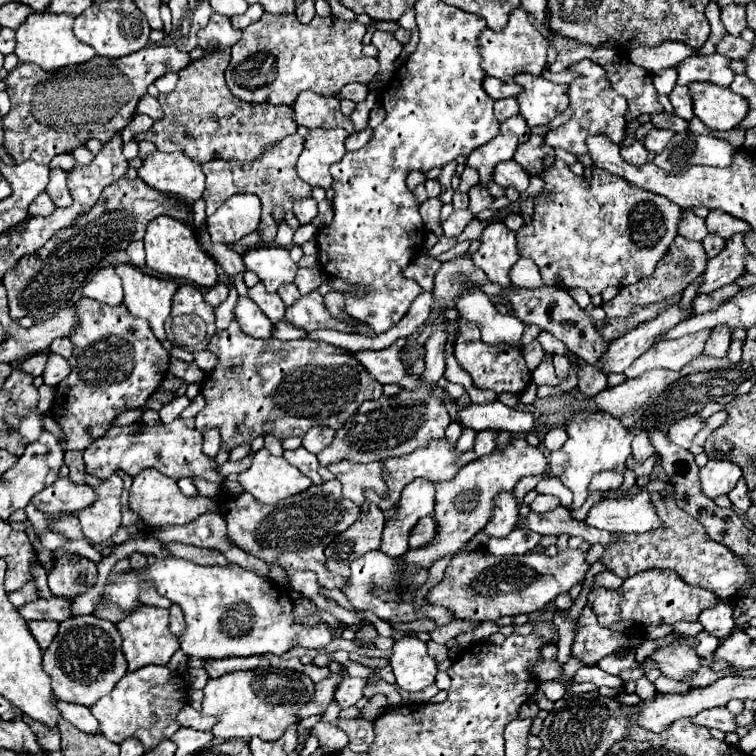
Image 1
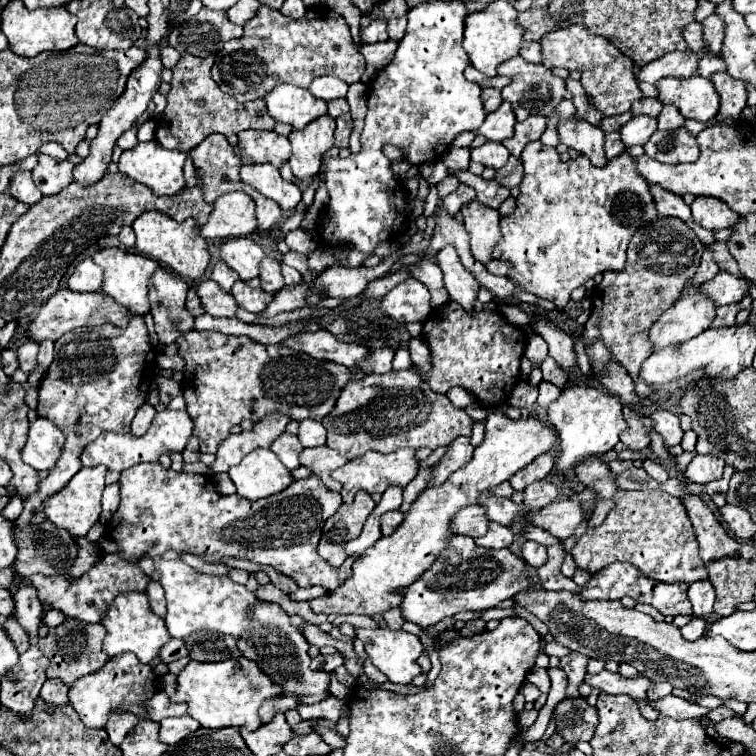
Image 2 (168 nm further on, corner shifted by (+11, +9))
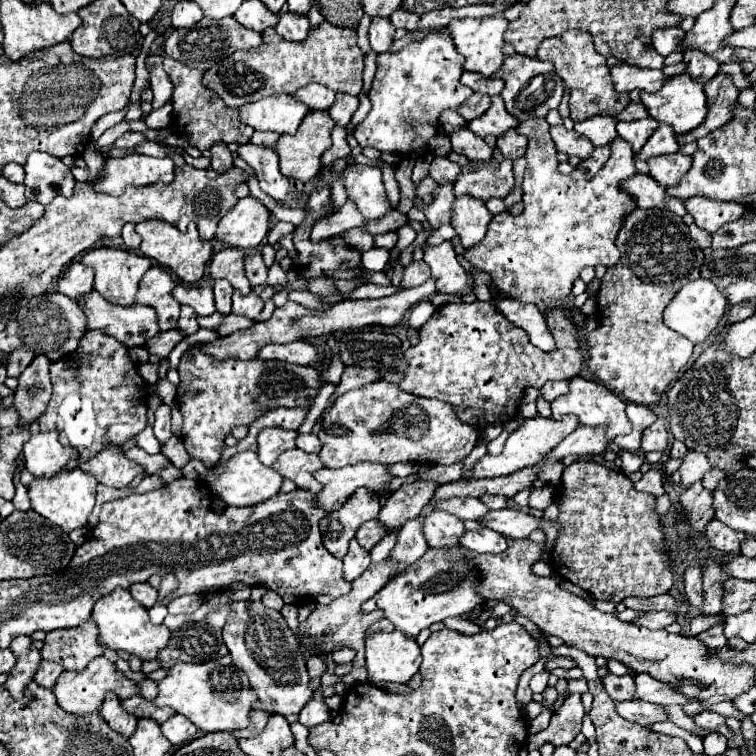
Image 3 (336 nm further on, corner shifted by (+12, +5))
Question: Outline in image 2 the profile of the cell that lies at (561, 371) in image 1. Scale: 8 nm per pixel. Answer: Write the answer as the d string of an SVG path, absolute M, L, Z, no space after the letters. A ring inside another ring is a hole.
M545 358L541 362L541 372L543 372L543 380L547 380L547 382L559 386L559 388L563 388L567 384L567 380L569 380L567 372L563 374L561 368L557 366L557 362L553 362L553 358Z

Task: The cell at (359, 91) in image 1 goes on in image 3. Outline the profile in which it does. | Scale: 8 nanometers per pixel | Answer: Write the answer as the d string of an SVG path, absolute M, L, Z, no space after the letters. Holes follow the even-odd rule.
M308 84L292 94L298 102L304 102L310 110L328 110L334 102L334 92L322 84Z

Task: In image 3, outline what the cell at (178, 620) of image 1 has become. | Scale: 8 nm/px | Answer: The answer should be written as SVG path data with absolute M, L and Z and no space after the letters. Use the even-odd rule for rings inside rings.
M136 582L136 584L132 584L128 590L130 590L132 598L134 598L134 600L138 600L142 606L152 608L152 606L156 604L158 590L154 590L148 582Z

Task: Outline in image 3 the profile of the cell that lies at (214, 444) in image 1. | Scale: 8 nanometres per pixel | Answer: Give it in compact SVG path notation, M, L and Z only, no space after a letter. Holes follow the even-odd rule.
M172 436L166 444L162 444L160 446L160 454L164 454L170 462L172 462L172 466L174 468L184 468L186 466L186 462L190 460L190 456L188 456L188 452L186 452L186 448L184 448L184 444L182 444L182 440L180 438L176 438L176 436Z

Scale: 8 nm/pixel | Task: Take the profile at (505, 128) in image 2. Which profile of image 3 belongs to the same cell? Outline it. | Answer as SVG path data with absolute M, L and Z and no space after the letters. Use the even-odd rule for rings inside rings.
M494 96L494 98L492 98L492 106L490 106L480 118L472 120L468 126L472 128L474 134L478 134L478 136L484 138L484 136L488 136L488 134L500 136L500 134L504 134L506 130L516 128L518 122L516 122L514 116L510 116L510 114L506 112L502 98L500 98L500 96Z

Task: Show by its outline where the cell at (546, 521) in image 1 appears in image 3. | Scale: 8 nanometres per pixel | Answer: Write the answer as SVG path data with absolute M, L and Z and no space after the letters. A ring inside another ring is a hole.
M450 498L448 502L440 502L436 510L456 514L460 520L480 520L488 512L488 508L478 498Z

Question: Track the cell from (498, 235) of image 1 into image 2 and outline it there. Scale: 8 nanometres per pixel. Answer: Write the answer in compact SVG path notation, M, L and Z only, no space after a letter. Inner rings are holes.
M473 200L461 208L465 218L465 230L471 236L471 252L481 262L487 264L493 260L493 246L501 240L499 230L499 212L483 206L481 202Z

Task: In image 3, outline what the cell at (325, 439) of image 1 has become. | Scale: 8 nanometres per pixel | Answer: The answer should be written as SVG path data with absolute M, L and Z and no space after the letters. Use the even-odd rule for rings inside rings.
M298 434L296 438L296 448L308 452L308 454L318 454L320 452L320 440L314 434Z

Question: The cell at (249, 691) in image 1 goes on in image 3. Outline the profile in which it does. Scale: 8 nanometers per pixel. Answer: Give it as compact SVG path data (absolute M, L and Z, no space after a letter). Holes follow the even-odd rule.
M230 656L210 662L176 662L164 680L158 682L156 706L170 706L186 716L204 732L234 732L248 726L250 706L256 702L256 692L250 688L246 674L232 664Z

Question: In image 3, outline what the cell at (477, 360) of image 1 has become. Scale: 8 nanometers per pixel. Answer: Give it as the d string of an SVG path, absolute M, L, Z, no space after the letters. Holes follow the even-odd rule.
M472 302L472 304L444 304L440 306L432 316L430 320L420 328L420 340L416 346L410 346L406 352L404 352L404 358L408 360L408 370L406 370L406 376L404 380L400 382L400 388L408 394L416 394L416 396L422 396L422 398L436 398L436 400L442 400L442 402L448 402L454 410L456 410L456 416L464 422L464 424L470 424L474 428L486 428L486 426L494 426L494 424L506 424L508 420L516 418L518 414L518 406L520 406L520 400L524 396L524 390L528 386L532 388L542 388L546 380L572 380L574 376L580 374L580 368L582 368L582 362L584 362L584 354L580 352L580 342L576 340L578 336L578 328L574 326L572 322L572 314L564 308L552 308L552 310L546 310L546 322L548 322L548 330L552 330L552 338L556 342L556 350L552 352L544 352L540 348L536 348L534 344L530 344L528 340L528 334L524 334L524 330L520 330L518 326L512 326L512 322L508 322L492 304L488 302Z

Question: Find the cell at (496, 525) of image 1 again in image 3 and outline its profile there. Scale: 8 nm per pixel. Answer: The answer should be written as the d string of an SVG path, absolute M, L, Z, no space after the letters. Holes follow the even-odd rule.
M432 512L424 518L424 538L430 548L452 548L458 544L464 532L464 524L460 518L448 512Z

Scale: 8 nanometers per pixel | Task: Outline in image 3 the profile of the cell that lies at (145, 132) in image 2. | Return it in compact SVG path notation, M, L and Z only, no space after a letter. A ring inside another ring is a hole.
M166 104L164 108L158 108L158 110L152 110L144 122L148 128L166 128L170 124L170 116L172 116L172 110L170 110L170 104Z

